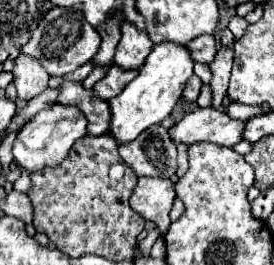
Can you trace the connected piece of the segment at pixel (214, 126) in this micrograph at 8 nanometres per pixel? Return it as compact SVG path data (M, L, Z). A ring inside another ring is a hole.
M197 108L183 116L181 122L177 122L173 128L169 128L173 142L183 142L187 146L195 142L213 142L219 146L235 146L243 140L241 132L245 128L245 122L233 120L221 110L215 108Z

